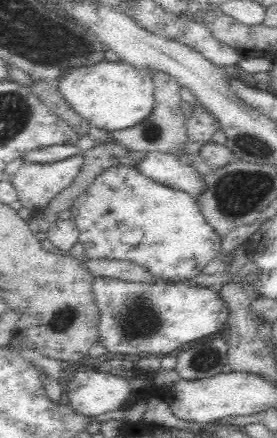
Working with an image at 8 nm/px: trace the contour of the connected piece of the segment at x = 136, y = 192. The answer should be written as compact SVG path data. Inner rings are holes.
M120 164L102 172L94 180L94 184L80 194L70 210L71 218L80 227L80 242L83 243L84 254L88 257L132 261L154 279L177 283L200 276L210 262L224 254L222 234L206 221L198 204L199 202L188 194L172 190L144 176L138 166Z

